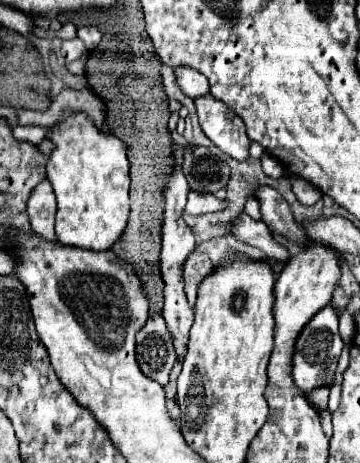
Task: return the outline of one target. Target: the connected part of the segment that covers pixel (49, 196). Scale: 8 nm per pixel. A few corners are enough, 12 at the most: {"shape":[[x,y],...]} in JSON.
{"shape":[[50,181],[34,187],[26,213],[34,233],[54,241]]}

